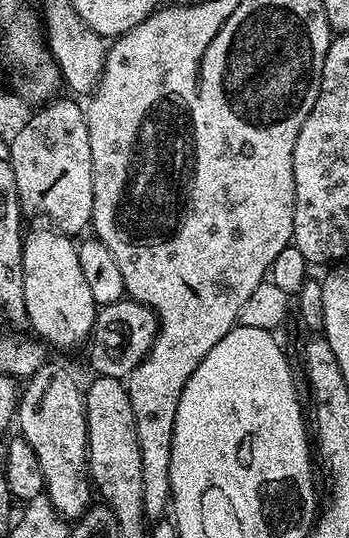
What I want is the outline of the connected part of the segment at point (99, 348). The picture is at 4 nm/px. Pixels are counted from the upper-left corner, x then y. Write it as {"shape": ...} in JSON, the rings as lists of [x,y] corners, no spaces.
{"shape":[[[133,300],[101,307],[94,318],[94,332],[88,339],[94,374],[103,378],[129,379],[130,374],[148,356],[158,335],[160,319],[153,310]]]}

